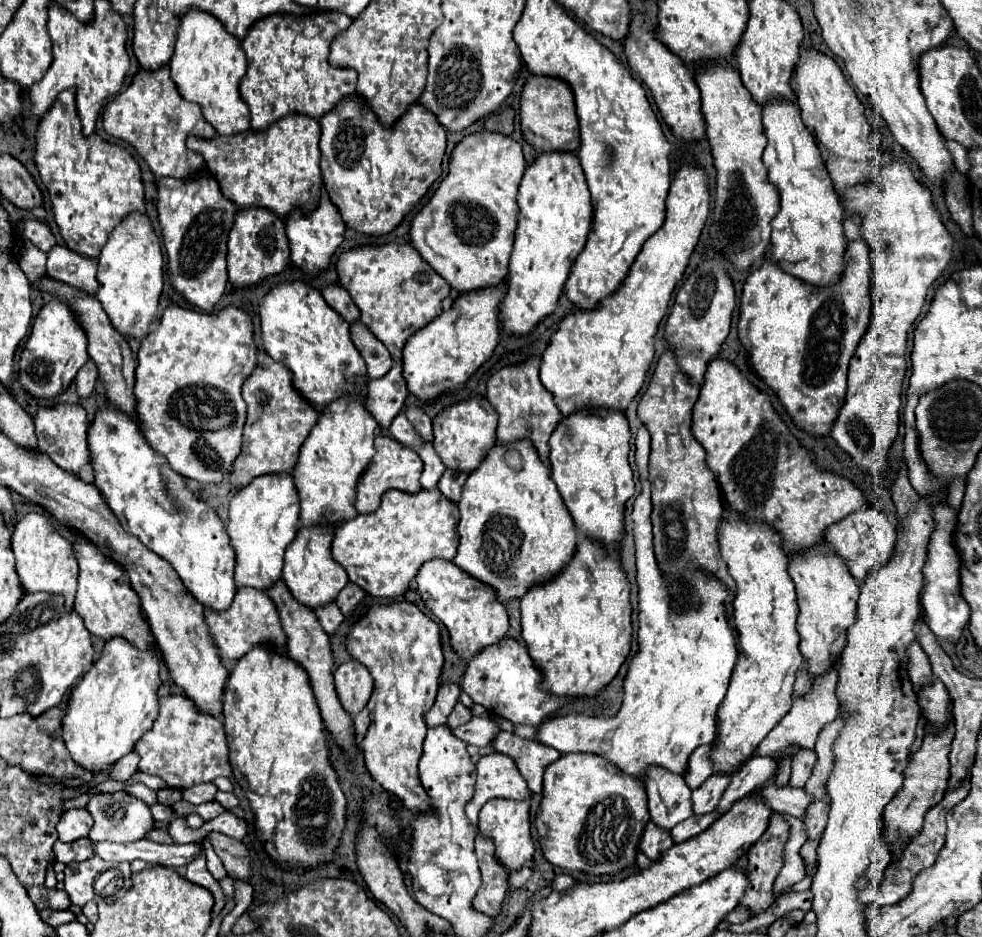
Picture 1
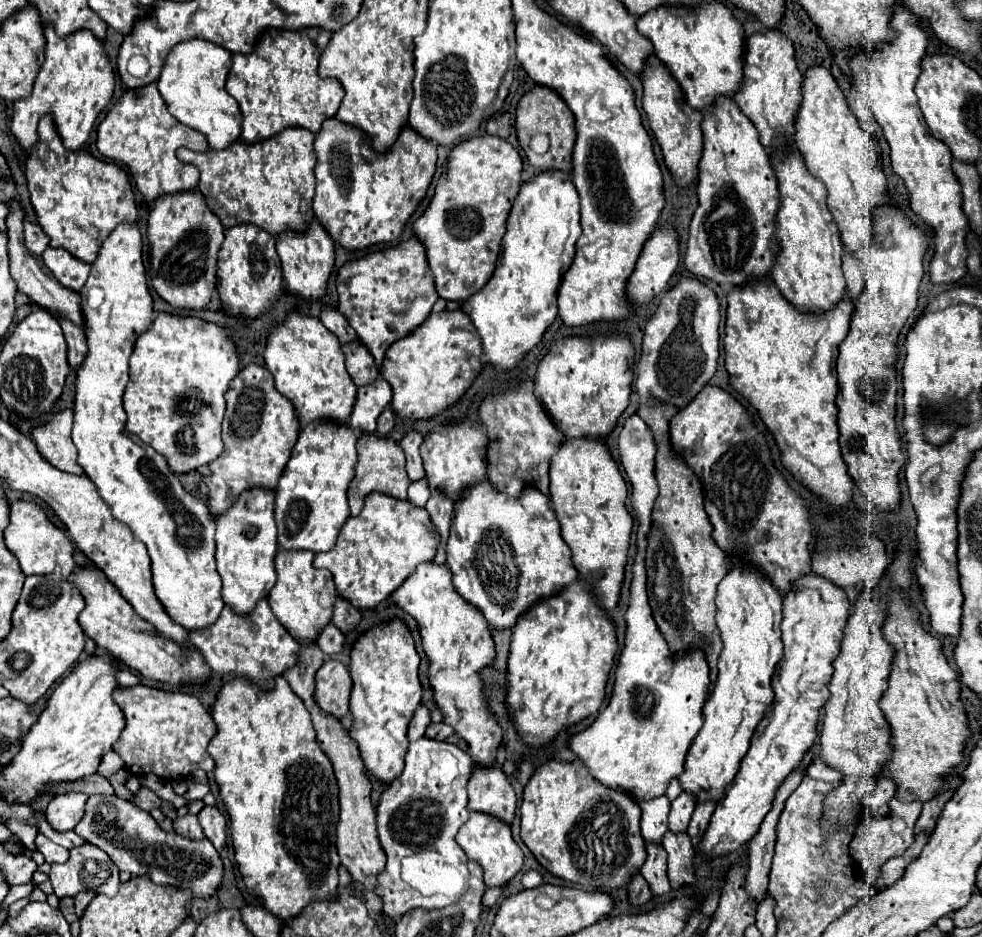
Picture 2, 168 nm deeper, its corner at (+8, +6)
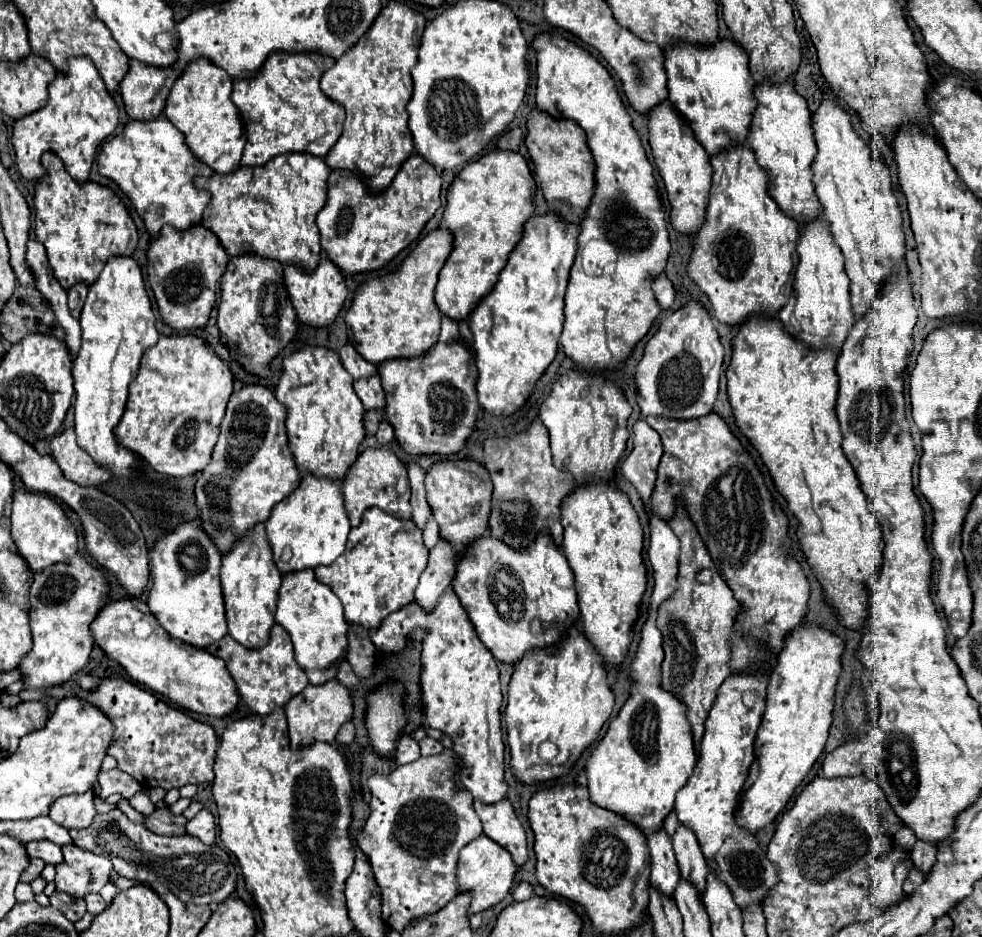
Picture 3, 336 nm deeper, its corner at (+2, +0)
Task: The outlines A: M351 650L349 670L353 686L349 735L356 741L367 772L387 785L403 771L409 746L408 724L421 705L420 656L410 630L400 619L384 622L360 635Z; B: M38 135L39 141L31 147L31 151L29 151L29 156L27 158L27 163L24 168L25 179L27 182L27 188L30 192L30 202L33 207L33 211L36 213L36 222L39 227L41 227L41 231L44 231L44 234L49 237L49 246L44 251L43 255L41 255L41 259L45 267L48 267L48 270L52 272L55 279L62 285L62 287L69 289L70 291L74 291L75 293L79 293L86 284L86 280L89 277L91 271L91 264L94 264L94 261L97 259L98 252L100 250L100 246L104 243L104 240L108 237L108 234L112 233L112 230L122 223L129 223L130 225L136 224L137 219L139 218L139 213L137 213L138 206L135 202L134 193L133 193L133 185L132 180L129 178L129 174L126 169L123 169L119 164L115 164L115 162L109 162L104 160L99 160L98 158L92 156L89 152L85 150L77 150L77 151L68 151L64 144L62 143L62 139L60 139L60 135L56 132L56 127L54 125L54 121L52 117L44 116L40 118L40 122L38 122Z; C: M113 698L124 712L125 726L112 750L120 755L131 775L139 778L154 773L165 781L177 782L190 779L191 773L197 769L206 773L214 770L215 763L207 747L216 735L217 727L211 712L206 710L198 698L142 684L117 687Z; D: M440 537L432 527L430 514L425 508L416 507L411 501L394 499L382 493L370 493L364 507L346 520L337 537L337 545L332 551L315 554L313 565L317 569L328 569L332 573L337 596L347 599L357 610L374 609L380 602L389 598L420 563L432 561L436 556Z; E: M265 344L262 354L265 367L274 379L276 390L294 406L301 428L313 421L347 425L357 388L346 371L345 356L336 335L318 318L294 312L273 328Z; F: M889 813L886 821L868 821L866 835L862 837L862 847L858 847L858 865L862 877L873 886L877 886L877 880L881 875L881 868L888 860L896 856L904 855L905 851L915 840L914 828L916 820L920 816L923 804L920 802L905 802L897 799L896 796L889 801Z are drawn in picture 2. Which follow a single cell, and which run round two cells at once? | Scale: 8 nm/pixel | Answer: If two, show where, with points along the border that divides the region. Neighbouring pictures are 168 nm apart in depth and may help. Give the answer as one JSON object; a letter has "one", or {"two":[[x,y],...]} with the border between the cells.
{"A":"one","B":{"two":[[48,246],[65,248],[76,258],[90,264]]},"C":"one","D":"one","E":"one","F":"one"}

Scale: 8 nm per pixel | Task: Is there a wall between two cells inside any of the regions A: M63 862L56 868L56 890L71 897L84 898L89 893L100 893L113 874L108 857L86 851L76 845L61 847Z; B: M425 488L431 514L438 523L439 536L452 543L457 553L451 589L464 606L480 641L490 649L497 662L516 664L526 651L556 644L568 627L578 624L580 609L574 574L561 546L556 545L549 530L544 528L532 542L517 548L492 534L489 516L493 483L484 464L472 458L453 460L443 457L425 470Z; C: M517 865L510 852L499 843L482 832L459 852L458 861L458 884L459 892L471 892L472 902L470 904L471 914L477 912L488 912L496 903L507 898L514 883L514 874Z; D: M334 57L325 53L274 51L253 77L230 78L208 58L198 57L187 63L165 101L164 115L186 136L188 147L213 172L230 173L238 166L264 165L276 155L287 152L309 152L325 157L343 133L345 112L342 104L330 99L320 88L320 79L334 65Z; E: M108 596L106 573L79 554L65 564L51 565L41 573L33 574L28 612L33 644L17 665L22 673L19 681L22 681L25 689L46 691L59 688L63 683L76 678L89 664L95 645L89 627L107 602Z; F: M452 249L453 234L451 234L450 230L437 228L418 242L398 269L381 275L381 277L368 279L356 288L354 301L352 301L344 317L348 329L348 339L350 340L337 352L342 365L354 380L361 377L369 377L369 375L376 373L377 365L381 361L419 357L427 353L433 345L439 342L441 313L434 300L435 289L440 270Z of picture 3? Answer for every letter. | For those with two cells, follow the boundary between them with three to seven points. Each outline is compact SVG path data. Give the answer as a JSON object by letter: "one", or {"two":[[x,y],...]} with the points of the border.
{"A":"one","B":{"two":[[488,527],[472,542],[457,557]]},"C":"one","D":{"two":[[233,80],[230,98],[237,109],[246,136],[240,159],[241,163]]},"E":"one","F":{"two":[[349,343],[369,362],[376,365]]}}

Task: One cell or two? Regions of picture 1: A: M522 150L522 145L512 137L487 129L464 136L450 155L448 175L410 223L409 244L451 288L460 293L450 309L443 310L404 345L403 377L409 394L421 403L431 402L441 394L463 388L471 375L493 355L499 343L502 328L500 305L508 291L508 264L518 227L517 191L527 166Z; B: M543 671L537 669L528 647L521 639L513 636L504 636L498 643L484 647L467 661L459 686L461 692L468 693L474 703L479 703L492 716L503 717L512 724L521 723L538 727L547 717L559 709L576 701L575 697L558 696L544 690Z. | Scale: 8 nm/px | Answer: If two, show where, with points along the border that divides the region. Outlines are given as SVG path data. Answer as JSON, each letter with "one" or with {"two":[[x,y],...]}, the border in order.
{"A":{"two":[[506,280],[501,280],[491,286],[463,291],[460,294]]},"B":"one"}

